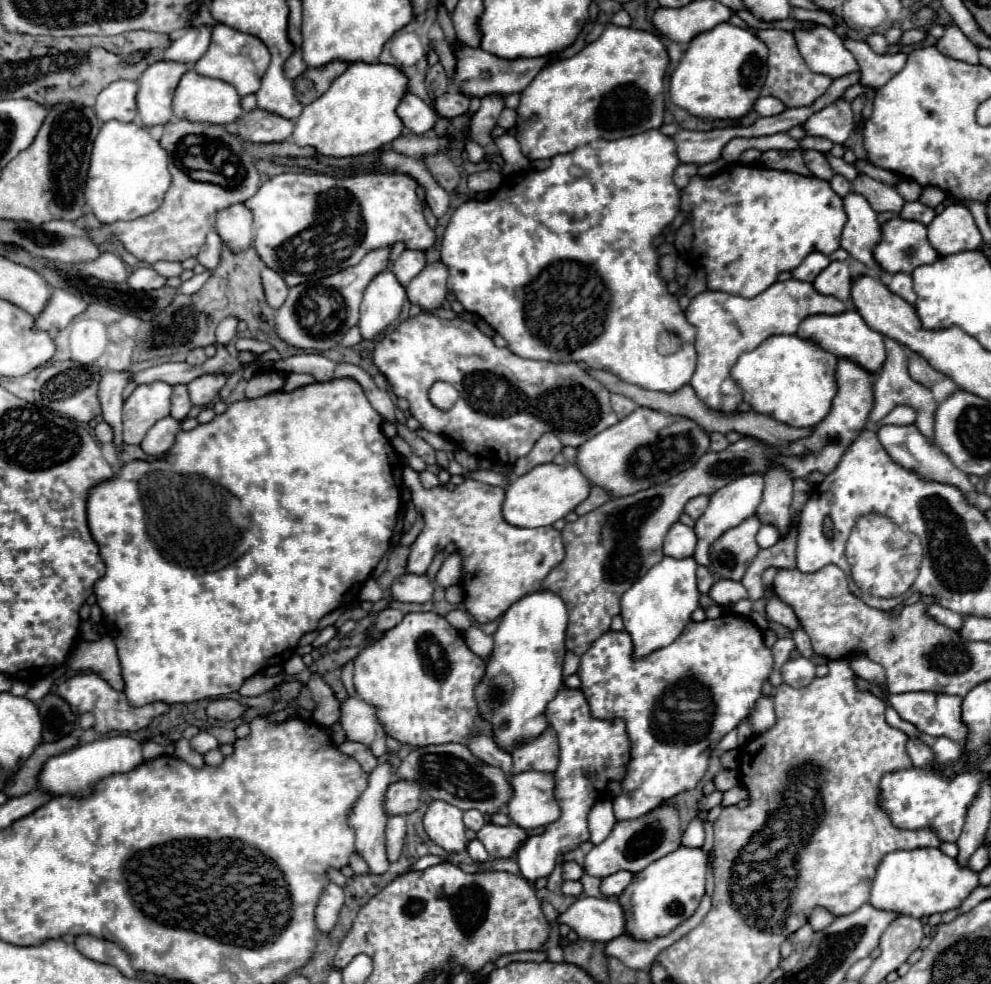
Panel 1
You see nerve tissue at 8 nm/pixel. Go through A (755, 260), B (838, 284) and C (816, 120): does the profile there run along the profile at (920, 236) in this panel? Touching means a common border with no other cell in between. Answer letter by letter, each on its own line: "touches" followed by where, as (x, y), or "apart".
A: apart
B: apart
C: apart

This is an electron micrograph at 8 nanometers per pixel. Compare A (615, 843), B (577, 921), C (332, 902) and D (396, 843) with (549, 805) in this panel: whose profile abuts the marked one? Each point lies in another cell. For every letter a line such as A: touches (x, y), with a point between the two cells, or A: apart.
A: apart
B: apart
C: apart
D: apart

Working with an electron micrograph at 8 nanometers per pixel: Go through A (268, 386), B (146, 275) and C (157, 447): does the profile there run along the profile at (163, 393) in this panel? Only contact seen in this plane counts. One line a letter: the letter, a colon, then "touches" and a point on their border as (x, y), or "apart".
A: apart
B: apart
C: touches (152, 426)

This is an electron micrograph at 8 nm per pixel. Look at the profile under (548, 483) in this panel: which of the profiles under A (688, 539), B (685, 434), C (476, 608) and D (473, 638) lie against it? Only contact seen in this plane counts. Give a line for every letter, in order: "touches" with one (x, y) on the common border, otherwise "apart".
A: apart
B: touches (582, 474)
C: touches (513, 524)
D: apart

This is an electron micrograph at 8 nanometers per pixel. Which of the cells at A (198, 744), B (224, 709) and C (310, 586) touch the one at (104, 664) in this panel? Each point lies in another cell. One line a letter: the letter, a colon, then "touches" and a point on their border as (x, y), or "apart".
A: apart
B: apart
C: touches (118, 659)

